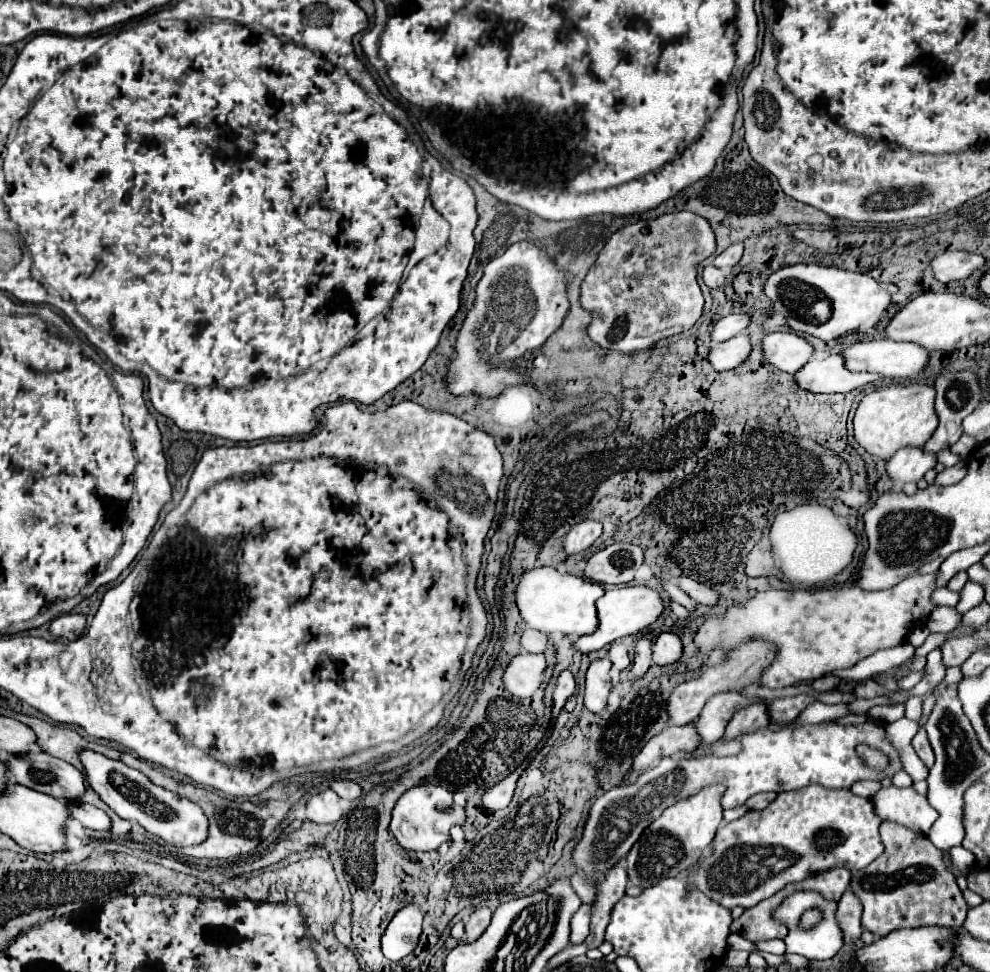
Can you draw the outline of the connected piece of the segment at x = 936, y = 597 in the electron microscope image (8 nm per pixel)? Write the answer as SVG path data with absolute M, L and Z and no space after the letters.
M947 586L938 588L932 593L932 601L938 606L955 606L959 599L959 593L951 591Z

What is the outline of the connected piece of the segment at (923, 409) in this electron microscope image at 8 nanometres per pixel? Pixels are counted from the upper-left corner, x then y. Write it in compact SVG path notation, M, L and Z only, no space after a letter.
M924 383L890 385L868 393L854 415L854 437L874 457L888 461L898 449L922 447L934 433L938 417L934 411L934 387Z

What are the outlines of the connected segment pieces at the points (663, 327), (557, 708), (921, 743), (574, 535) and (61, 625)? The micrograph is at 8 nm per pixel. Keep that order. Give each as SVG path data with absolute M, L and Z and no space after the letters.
M690 211L660 215L618 229L582 283L582 307L594 315L588 335L600 347L634 353L648 351L660 339L692 329L704 309L696 267L714 251L716 235L710 223Z
M562 671L556 679L556 689L554 689L554 717L564 709L564 703L574 695L576 691L576 681L570 671Z
M918 729L918 733L912 739L912 745L914 745L918 757L924 761L924 765L932 767L932 763L934 763L934 751L932 751L932 747L928 743L928 737L926 737L924 729Z
M590 519L580 521L566 535L566 539L564 539L564 551L568 555L582 553L582 551L590 549L600 535L602 535L602 525L598 521L590 521Z
M64 613L60 617L56 617L48 631L56 637L56 639L72 639L76 635L80 635L86 627L86 619L82 615L72 615L72 613Z

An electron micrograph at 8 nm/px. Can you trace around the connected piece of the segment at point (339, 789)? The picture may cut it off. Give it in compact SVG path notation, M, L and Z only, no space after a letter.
M332 781L330 787L342 797L342 799L358 799L362 795L362 787L354 781Z

